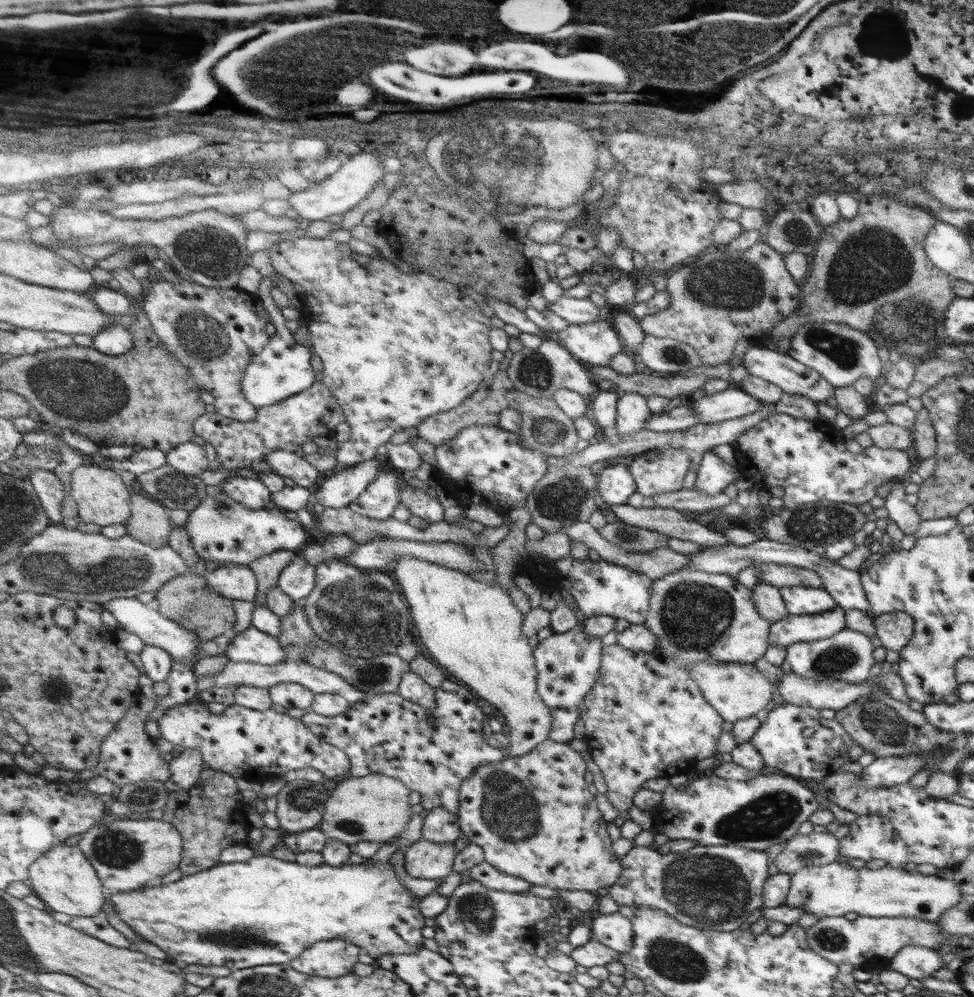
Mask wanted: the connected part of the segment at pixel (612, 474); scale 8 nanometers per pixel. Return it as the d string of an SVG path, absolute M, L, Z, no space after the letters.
M629 465L607 466L600 474L599 492L609 504L628 504L639 484Z

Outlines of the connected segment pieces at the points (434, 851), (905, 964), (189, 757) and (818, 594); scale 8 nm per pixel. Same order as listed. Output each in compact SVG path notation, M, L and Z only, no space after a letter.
M423 838L407 850L407 870L416 878L442 879L455 872L458 844L436 844Z
M906 945L896 952L896 956L889 960L886 967L920 980L934 976L935 971L944 967L944 964L946 963L936 950Z
M186 749L177 759L171 762L172 778L171 780L180 787L180 789L192 789L204 773L204 758L199 751L195 749Z
M782 586L779 588L786 611L794 615L814 615L834 610L836 601L828 591L807 586Z

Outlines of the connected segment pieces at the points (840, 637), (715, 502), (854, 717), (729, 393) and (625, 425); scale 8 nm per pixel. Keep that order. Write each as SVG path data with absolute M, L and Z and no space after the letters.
M848 628L840 630L834 636L824 640L812 640L812 642L796 642L786 647L785 661L790 664L791 672L802 678L812 680L838 679L848 683L860 683L870 677L870 668L874 664L874 646L870 637Z
M682 489L674 492L660 493L653 496L656 500L658 507L662 508L676 508L680 511L702 511L710 508L723 507L725 504L730 503L732 500L728 498L726 492L720 492L716 496L704 494L700 490Z
M884 690L862 696L860 700L837 710L833 720L836 720L853 742L863 749L863 753L873 754L876 758L906 757L907 755L930 756L927 764L921 766L922 771L930 770L930 775L934 774L932 766L937 765L953 752L953 745L957 738L954 732L939 730L928 722L922 711L910 709L909 703L894 700Z
M734 386L712 395L695 395L689 398L689 402L700 422L708 424L746 416L758 411L758 407L764 403L752 399L752 396Z
M630 392L619 398L618 432L630 435L646 429L648 419L652 417L648 397L638 392Z

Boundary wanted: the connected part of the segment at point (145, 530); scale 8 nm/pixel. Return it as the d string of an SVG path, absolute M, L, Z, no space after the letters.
M140 491L133 495L132 510L134 515L126 524L130 535L155 547L170 544L173 520L168 505Z

